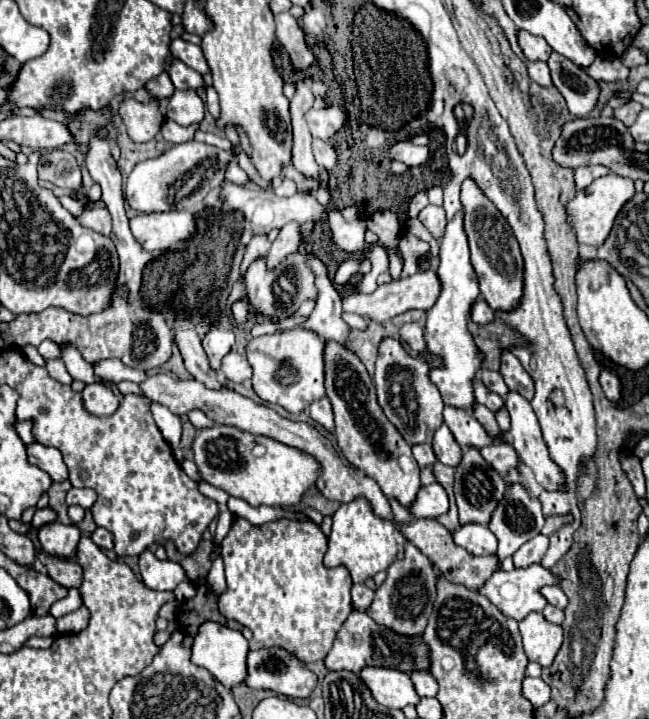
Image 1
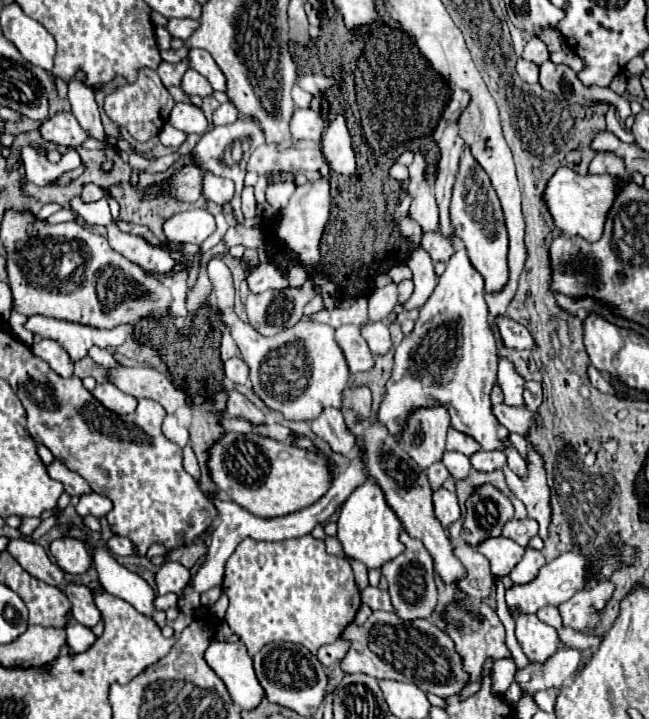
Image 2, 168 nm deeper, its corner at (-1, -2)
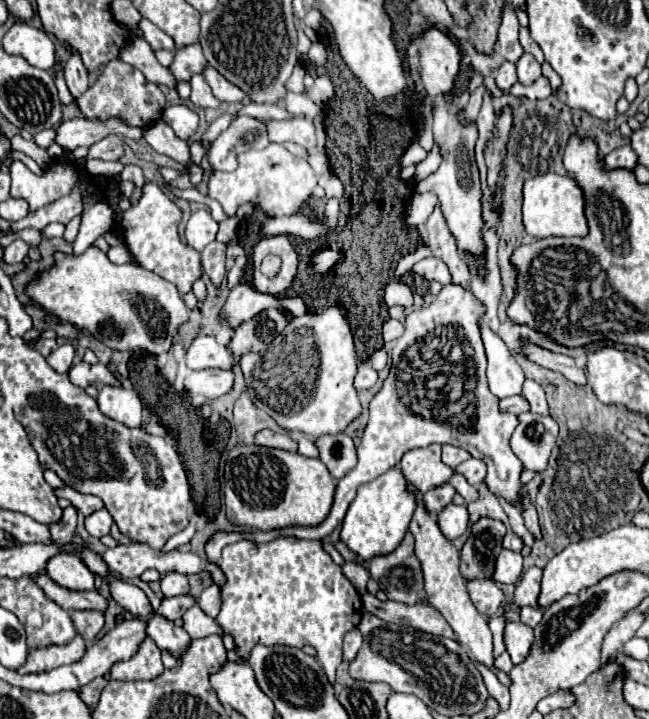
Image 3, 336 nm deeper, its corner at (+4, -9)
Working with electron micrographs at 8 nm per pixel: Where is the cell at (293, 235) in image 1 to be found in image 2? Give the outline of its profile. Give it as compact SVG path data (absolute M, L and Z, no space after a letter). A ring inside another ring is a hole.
M263 263L247 277L247 285L251 293L263 293L267 289L289 289L287 277L271 263Z

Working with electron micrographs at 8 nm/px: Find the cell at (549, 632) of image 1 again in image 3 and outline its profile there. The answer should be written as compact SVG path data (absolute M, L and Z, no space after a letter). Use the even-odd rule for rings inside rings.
M508 622L504 628L504 644L514 664L520 664L530 654L534 642L534 630L522 622Z

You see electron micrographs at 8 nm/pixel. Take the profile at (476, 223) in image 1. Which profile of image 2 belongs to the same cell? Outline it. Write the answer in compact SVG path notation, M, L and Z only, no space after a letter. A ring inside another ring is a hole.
M465 147L461 161L459 161L459 173L453 185L453 197L451 197L451 225L455 235L463 241L467 255L473 263L473 267L481 273L485 279L485 291L495 293L503 289L503 285L509 279L507 269L507 229L503 221L503 211L497 199L495 189L491 187L491 181L483 167L475 161L471 151Z

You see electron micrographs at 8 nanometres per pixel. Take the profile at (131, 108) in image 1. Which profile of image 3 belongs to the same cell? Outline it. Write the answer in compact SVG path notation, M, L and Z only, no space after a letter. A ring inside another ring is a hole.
M112 60L104 68L104 72L96 80L96 84L90 86L82 98L78 98L78 108L88 120L118 118L126 126L138 126L144 130L162 116L162 112L166 108L166 96L158 88L158 84L146 80L146 76L138 68L134 68L122 60Z

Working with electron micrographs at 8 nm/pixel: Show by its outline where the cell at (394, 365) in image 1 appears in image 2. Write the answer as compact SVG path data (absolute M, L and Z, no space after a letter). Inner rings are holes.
M443 407L419 409L411 415L403 439L403 449L421 467L429 469L433 463L443 459L446 450L449 415Z

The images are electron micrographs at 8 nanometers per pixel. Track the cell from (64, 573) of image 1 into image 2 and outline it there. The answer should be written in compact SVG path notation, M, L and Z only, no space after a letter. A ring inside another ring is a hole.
M67 583L67 587L63 589L73 605L71 613L73 617L85 625L85 627L95 627L99 621L101 621L101 613L95 605L95 597L93 593L85 587L85 585L79 585L79 583Z

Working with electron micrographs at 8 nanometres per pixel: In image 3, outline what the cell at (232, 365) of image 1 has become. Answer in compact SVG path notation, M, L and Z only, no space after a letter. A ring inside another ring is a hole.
M206 368L192 372L184 380L184 388L192 398L220 398L234 386L234 372L220 368Z

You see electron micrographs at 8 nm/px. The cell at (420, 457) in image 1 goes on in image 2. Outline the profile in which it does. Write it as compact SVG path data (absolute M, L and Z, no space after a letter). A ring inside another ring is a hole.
M435 463L435 465L431 465L431 467L427 469L427 477L429 477L429 483L431 483L433 491L437 491L437 489L443 487L443 483L445 483L447 477L449 477L449 473L447 473L447 469L445 469L443 463Z

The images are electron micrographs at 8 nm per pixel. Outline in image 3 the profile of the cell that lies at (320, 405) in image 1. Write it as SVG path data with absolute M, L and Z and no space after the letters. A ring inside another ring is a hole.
M346 432L320 436L316 438L316 446L320 452L320 460L336 480L346 476L346 472L356 466L356 446Z

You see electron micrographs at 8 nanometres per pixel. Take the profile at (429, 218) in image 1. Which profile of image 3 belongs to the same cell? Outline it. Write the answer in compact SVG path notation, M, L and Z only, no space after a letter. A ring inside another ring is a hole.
M434 256L424 258L424 260L420 260L418 264L414 264L412 272L416 272L416 274L424 276L426 280L438 280L440 284L448 284L448 282L450 282L448 266L446 266L442 260L434 258Z

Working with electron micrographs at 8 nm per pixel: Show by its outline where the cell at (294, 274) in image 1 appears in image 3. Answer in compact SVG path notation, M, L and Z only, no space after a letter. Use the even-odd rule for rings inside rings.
M268 308L256 314L236 328L234 338L230 340L230 352L234 358L240 358L244 352L264 350L288 326L288 322L288 314L278 308Z

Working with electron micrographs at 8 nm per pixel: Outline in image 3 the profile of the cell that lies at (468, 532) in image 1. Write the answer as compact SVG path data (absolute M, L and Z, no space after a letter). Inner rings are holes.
M504 548L496 558L492 580L502 584L514 584L520 578L520 574L522 574L522 556Z

